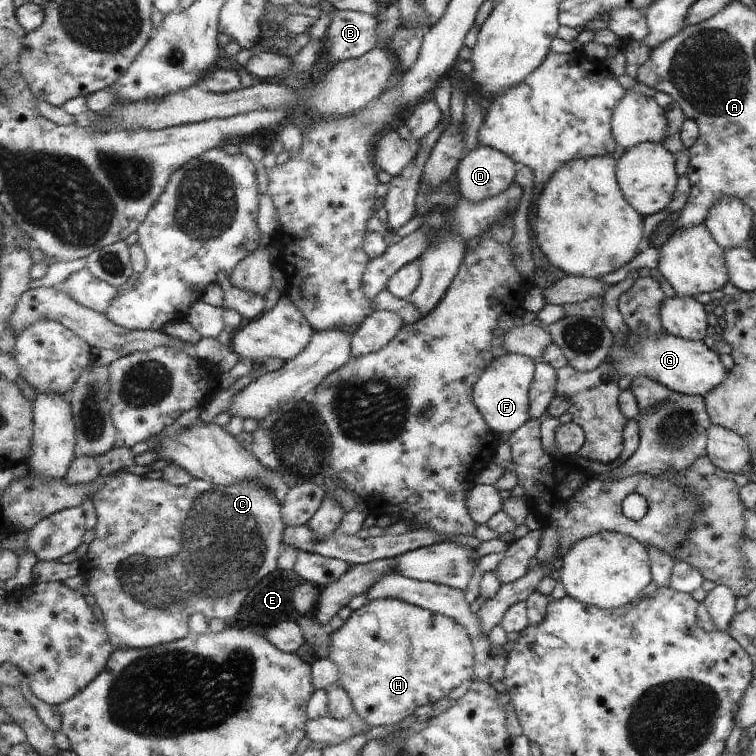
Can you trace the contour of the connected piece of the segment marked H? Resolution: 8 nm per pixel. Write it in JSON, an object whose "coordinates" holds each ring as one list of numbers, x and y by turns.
{"coordinates":[[373,599,352,611,343,625,327,636,326,650,323,658,337,666,338,685,347,690,356,712,370,726,399,724,419,706,433,704,453,688,476,678,474,642,467,630,445,614,401,599]]}

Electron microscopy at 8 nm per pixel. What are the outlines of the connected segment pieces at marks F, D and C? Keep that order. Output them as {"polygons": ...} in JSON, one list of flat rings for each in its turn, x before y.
{"polygons":[[[505,353,501,355,483,372,474,386,474,402,483,414,487,424,499,435,513,434,531,419,530,390,536,373,536,361,527,355]],[[480,146,460,162,459,192,473,202,481,202,507,192,515,184,519,164,503,151]],[[119,472,93,496,93,504,96,509,97,526,94,530,94,538,88,545,88,551,79,558,80,573,88,581,88,590,94,596,94,600,103,614,103,621,106,624,111,642,116,649,135,648,147,649,153,646,171,644,189,636,192,630,189,630,189,618,199,612,208,620,224,620,227,624,229,618,233,618,249,592,271,572,278,569,278,560,280,554,285,552,285,542,283,542,283,532,286,530,286,524,282,517,282,504,269,492,265,486,259,482,239,482,239,484,210,483,205,480,193,479,187,486,173,486,165,479,149,480,143,475,131,474,131,472]]]}

